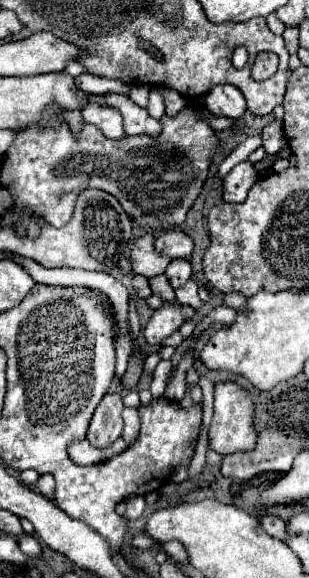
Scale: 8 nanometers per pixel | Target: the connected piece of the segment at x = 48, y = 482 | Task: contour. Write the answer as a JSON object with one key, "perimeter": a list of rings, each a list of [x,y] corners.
{"perimeter":[[[41,475],[37,481],[37,489],[41,495],[47,495],[47,499],[53,499],[53,477]]]}

